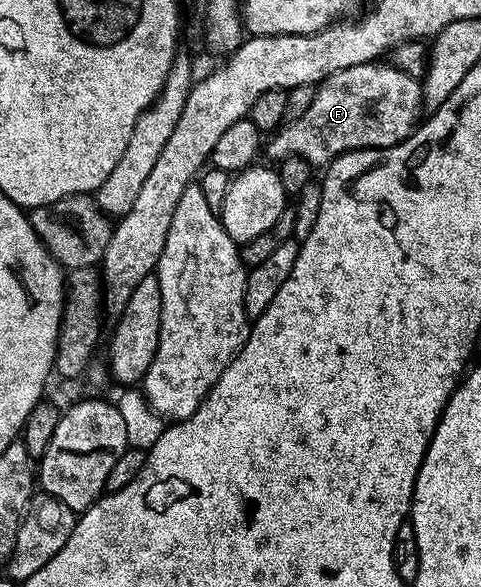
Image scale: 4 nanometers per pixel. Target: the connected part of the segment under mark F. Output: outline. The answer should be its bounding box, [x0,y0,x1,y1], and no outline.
[264,61,423,167]

